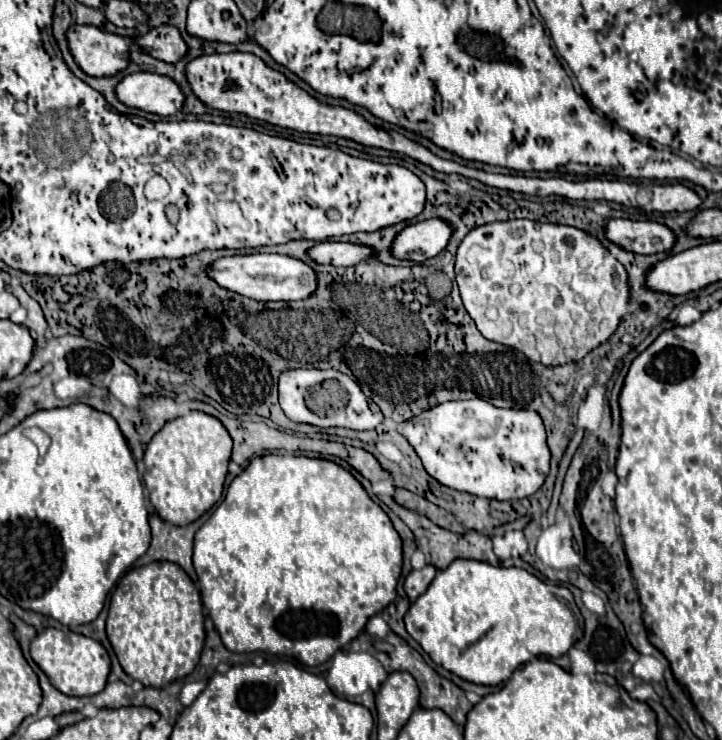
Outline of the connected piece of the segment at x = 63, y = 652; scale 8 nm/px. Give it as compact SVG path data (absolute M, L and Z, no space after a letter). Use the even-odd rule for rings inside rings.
M48 628L38 634L30 644L32 660L46 672L52 686L68 696L92 696L104 690L110 672L110 658L98 640L86 638L76 632L62 632Z

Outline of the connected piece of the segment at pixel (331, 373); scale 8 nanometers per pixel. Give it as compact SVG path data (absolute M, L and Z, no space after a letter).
M284 370L278 380L278 398L284 414L294 422L306 422L314 426L344 426L352 430L372 430L383 422L380 408L364 396L360 386L338 370Z

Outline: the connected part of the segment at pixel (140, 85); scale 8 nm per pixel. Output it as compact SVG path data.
M150 72L128 74L116 84L114 90L124 106L158 116L170 116L182 110L184 102L184 96L174 80Z

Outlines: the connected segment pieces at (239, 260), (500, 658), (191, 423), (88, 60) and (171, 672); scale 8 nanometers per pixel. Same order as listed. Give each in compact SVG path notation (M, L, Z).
M250 254L250 256L224 256L206 266L208 278L218 286L238 292L252 300L276 302L276 300L302 300L308 298L316 288L316 274L304 262L280 256L280 254Z
M470 559L455 560L446 570L440 570L428 590L410 606L404 622L408 634L422 646L434 664L462 680L484 686L502 685L520 664L534 658L564 656L584 632L584 618L568 588L554 582L542 582L522 568L492 566Z
M190 412L164 424L144 450L144 486L158 516L168 524L184 526L208 512L222 496L230 452L232 438L214 416Z
M74 24L66 32L66 40L76 64L88 76L114 76L128 64L130 38Z
M152 562L128 570L110 598L106 634L122 670L144 686L162 688L188 676L204 646L204 608L200 592L186 572L172 562Z

